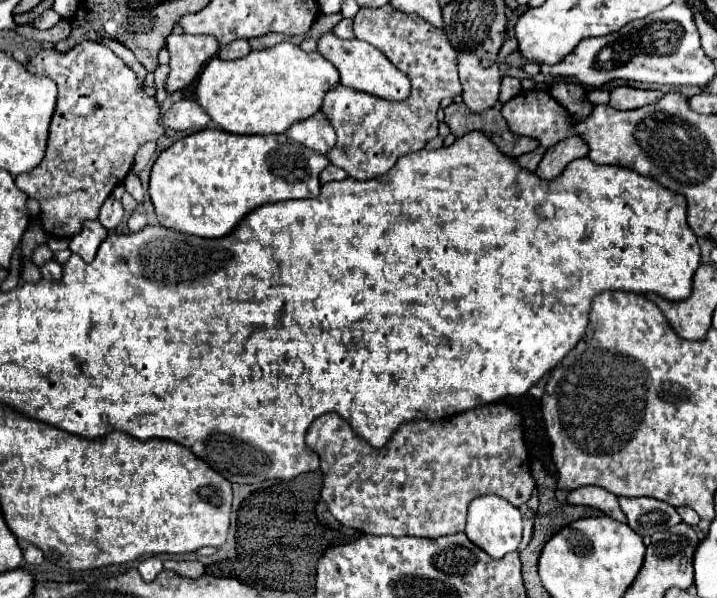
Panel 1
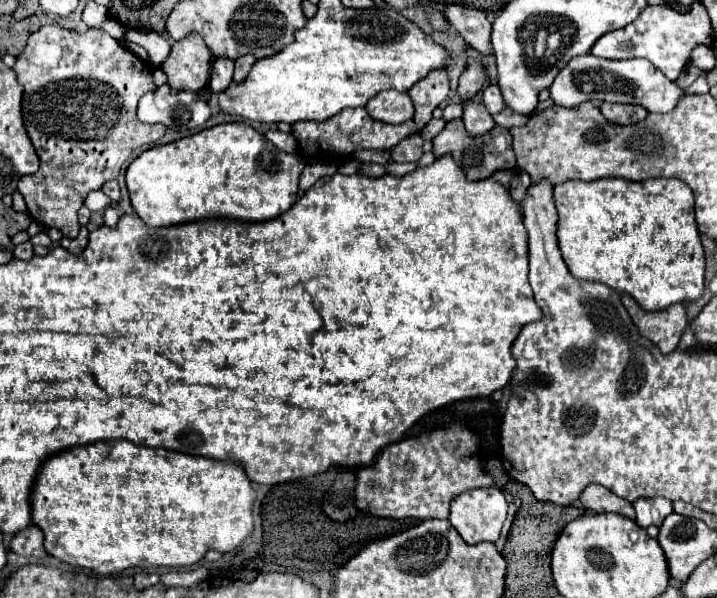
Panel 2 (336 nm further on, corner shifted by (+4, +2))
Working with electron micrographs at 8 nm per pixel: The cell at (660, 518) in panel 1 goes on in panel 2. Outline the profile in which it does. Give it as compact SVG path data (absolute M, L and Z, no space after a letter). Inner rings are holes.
M654 497L654 499L638 499L634 501L634 509L636 509L636 523L640 527L648 527L648 525L656 525L660 527L662 521L666 519L666 515L670 515L672 509L672 501L662 499L662 497Z

